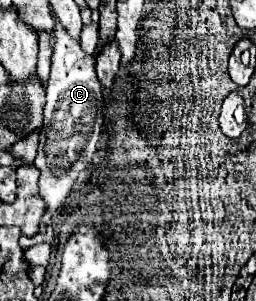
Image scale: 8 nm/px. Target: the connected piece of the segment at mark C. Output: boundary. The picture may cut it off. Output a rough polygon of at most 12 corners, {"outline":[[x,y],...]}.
{"outline":[[61,22],[35,166],[47,214],[92,163],[103,130],[95,58]]}

